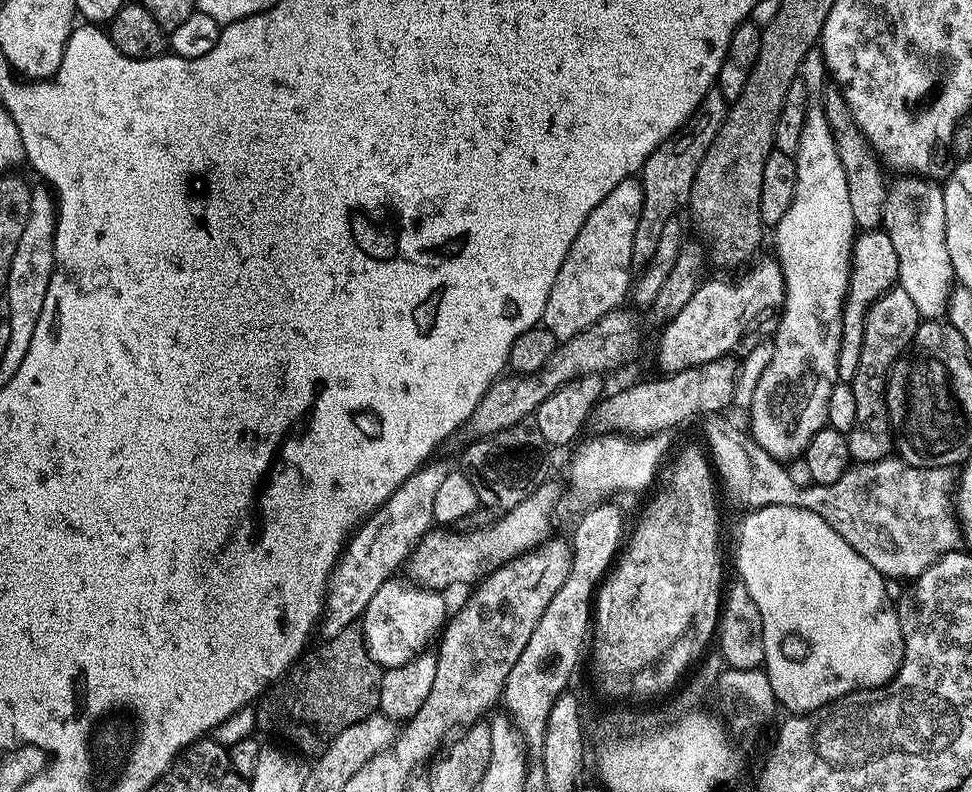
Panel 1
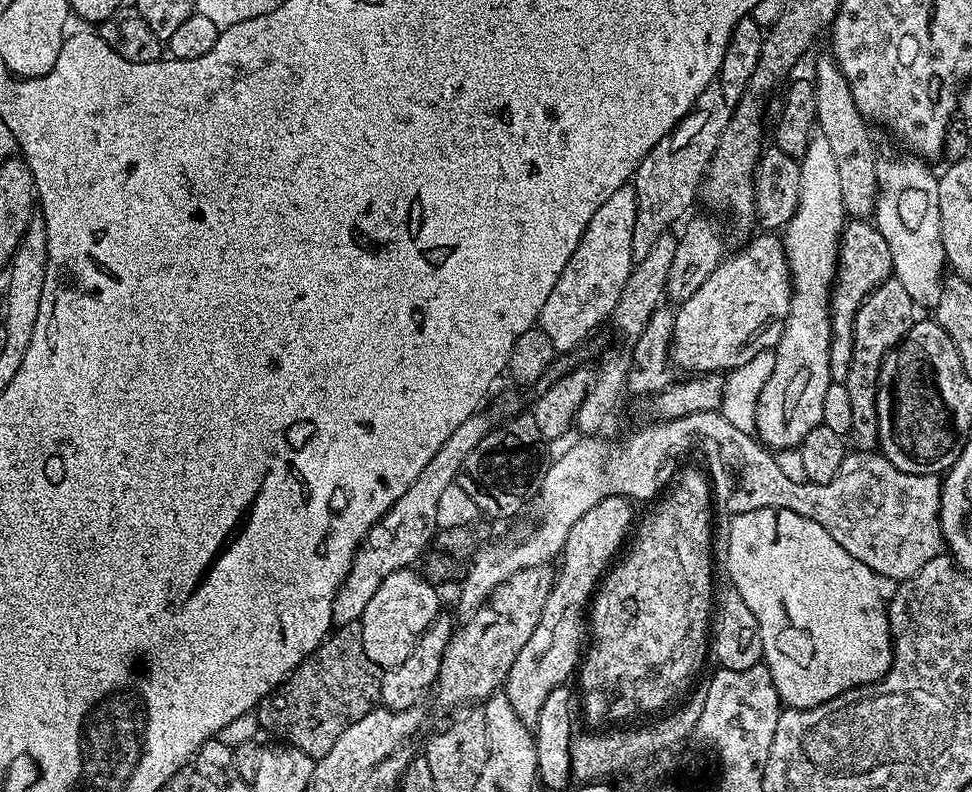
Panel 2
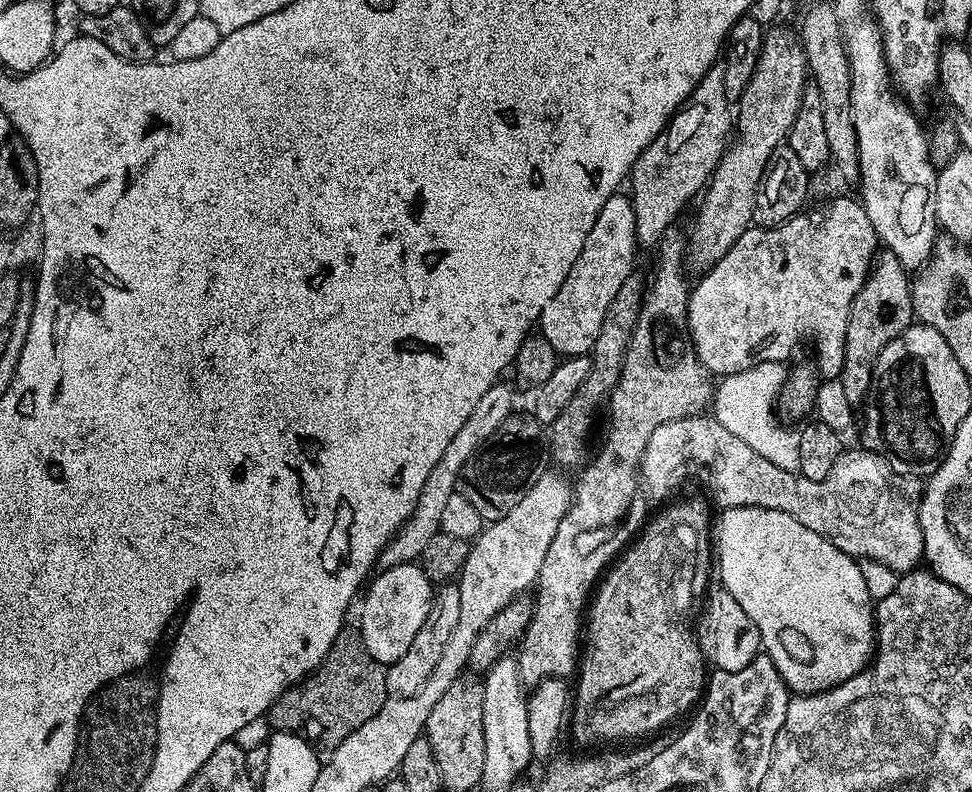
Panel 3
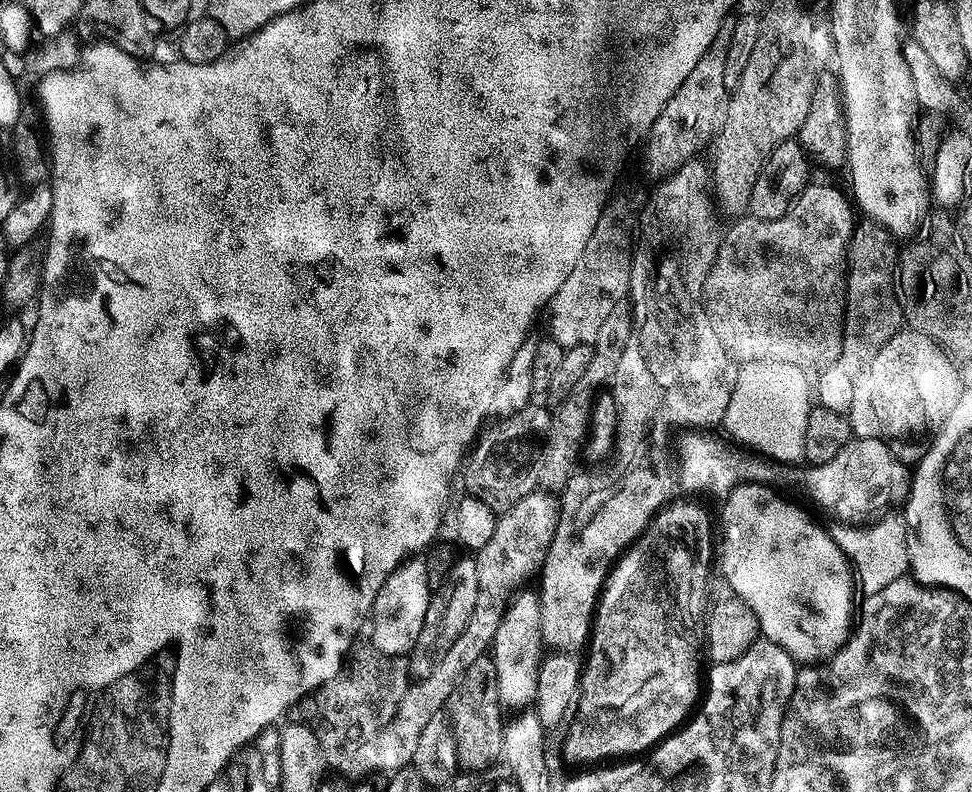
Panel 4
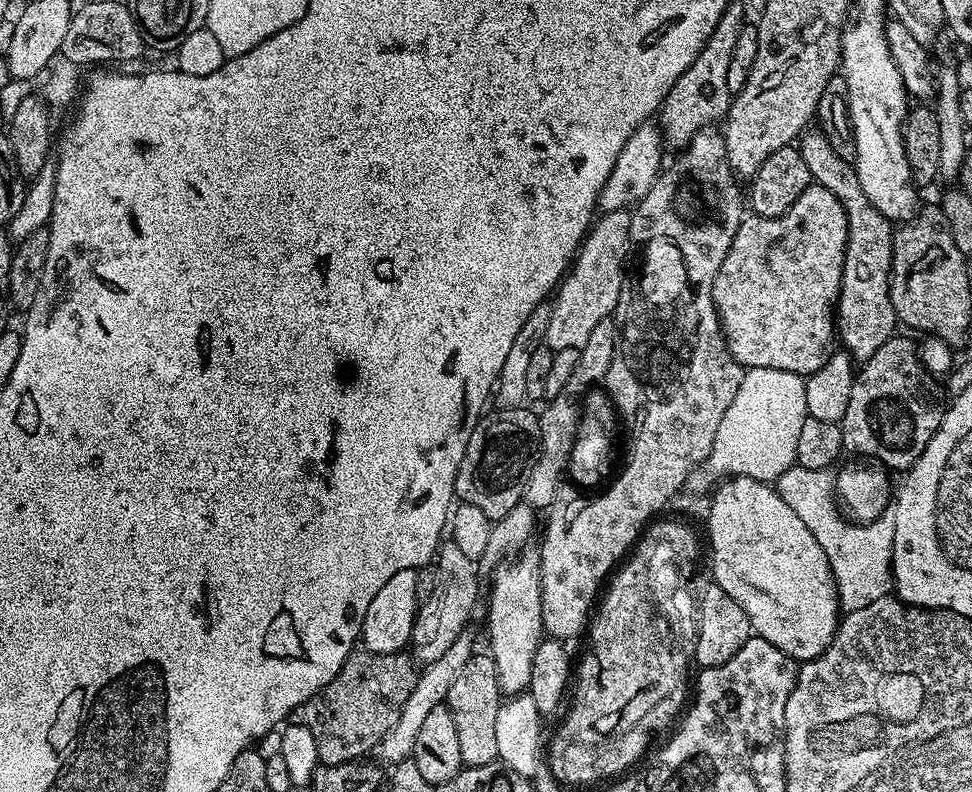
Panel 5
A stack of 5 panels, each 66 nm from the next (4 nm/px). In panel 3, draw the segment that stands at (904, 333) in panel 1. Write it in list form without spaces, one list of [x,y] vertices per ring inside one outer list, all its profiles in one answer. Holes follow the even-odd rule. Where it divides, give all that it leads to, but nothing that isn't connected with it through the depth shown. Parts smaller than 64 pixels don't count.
[[[877,251],[872,271],[868,273],[862,290],[858,290],[854,306],[850,306],[850,322],[846,322],[846,358],[838,378],[842,390],[846,390],[846,402],[860,406],[867,401],[872,391],[872,375],[882,350],[886,350],[886,346],[913,322],[909,269],[898,262],[893,252]]]

